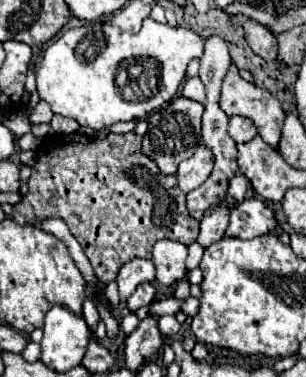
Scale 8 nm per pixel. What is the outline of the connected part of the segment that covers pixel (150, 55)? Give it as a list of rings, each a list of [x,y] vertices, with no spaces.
[[[144,19],[144,25],[138,33],[122,31],[108,21],[100,25],[86,23],[82,27],[68,29],[60,35],[42,57],[42,63],[36,71],[38,95],[44,99],[54,113],[76,119],[82,127],[92,127],[94,131],[102,131],[108,125],[120,121],[142,119],[154,109],[164,107],[176,97],[176,91],[182,87],[186,79],[186,67],[192,59],[200,59],[204,51],[204,41],[188,27],[172,27],[166,23],[158,23],[154,19]]]

